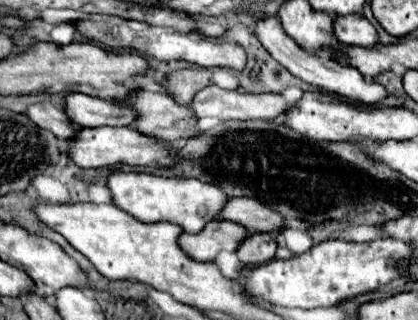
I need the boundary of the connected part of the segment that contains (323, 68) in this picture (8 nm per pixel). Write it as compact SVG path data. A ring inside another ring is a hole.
M278 17L258 19L254 31L256 31L256 37L260 39L260 43L264 45L264 49L266 49L278 63L282 63L294 77L302 79L304 83L316 85L316 87L320 87L320 89L332 91L332 93L336 93L336 95L342 95L342 97L348 97L348 99L354 99L354 101L362 101L362 103L366 103L366 105L374 105L374 103L378 103L380 99L386 97L386 89L384 89L382 85L378 85L378 83L366 83L364 77L358 73L358 69L340 65L338 61L328 59L326 55L310 55L310 51L302 51L302 47L298 47L298 43L294 43L294 39L290 39L290 37L282 31L282 25L278 23Z

